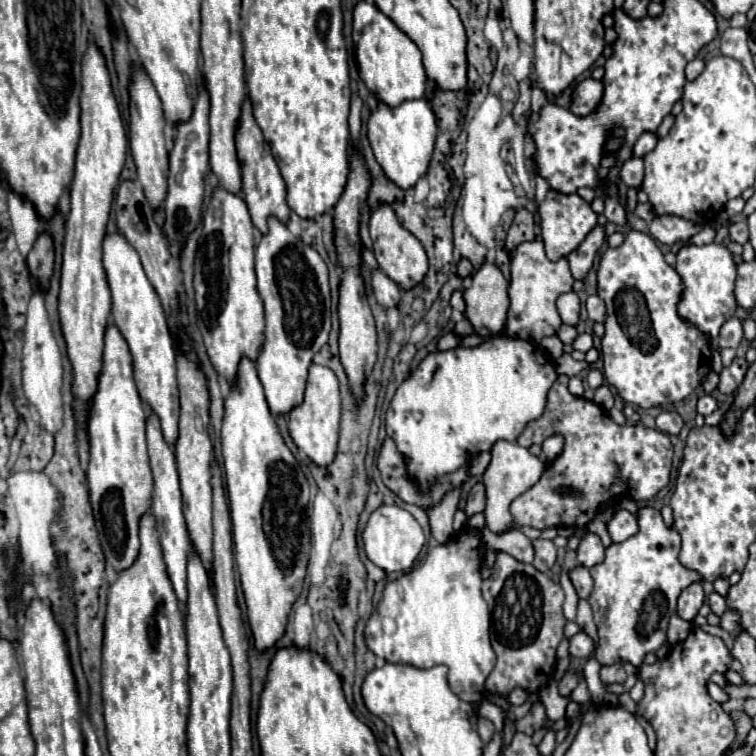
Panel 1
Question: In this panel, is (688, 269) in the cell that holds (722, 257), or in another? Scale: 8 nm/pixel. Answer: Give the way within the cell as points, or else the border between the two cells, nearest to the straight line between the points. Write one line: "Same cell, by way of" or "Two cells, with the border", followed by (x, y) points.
Same cell, by way of (704, 255)

